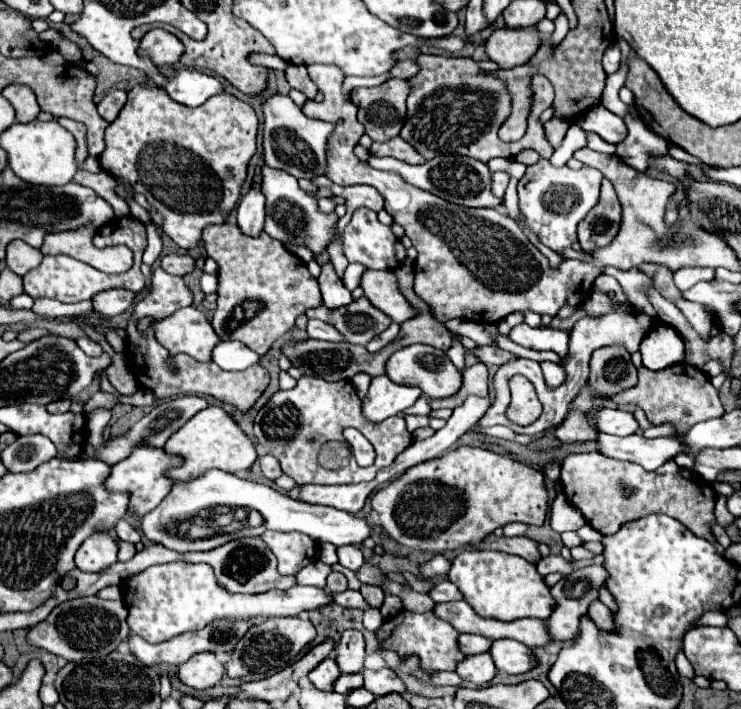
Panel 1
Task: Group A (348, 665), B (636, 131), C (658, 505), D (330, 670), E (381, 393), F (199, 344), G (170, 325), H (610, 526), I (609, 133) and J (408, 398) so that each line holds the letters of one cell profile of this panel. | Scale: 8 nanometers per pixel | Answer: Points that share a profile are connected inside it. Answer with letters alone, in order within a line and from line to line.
A
B
C H
D
E J
F G
I

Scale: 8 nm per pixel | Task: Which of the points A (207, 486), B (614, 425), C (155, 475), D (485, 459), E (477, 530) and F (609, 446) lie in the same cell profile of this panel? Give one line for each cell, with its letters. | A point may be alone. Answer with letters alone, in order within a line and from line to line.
A
B
C
D E
F

